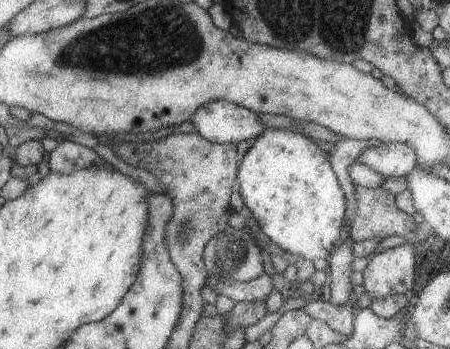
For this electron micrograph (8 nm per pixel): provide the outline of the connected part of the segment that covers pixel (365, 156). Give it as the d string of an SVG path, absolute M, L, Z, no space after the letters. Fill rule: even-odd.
M380 143L375 148L363 150L357 161L386 178L406 176L413 168L417 167L413 148L404 143Z

